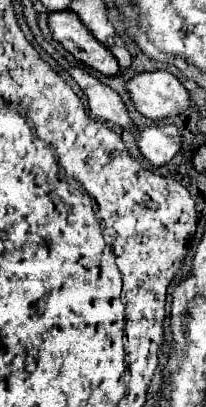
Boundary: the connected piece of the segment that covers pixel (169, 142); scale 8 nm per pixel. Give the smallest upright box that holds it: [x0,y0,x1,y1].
[137,126,181,166]

